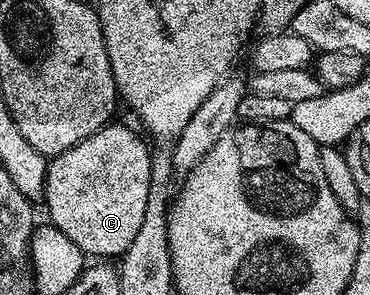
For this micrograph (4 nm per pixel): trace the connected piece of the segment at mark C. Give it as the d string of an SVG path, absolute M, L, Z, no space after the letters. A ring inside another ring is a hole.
M108 122L103 128L98 128L96 132L89 138L85 138L81 142L77 142L69 150L65 150L61 154L50 157L47 165L47 177L45 178L45 186L43 187L42 199L47 200L47 212L50 223L55 225L57 230L61 230L61 234L65 234L65 238L69 238L69 242L76 244L81 251L91 258L111 258L107 256L122 257L123 253L129 250L129 242L133 242L133 237L137 235L137 230L141 230L141 221L145 219L145 206L149 202L149 182L151 181L151 154L152 149L147 148L148 141L142 135L138 136L131 128L126 128L123 124L115 124L116 122Z

